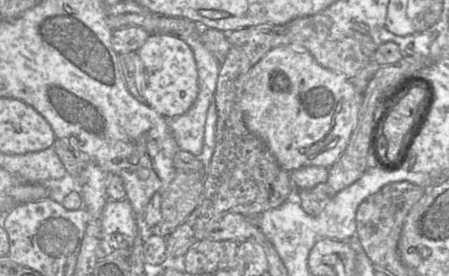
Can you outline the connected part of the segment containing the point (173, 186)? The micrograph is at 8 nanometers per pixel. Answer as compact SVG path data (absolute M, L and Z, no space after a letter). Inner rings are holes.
M178 171L161 193L161 220L154 234L168 236L199 205L204 186L204 174Z

